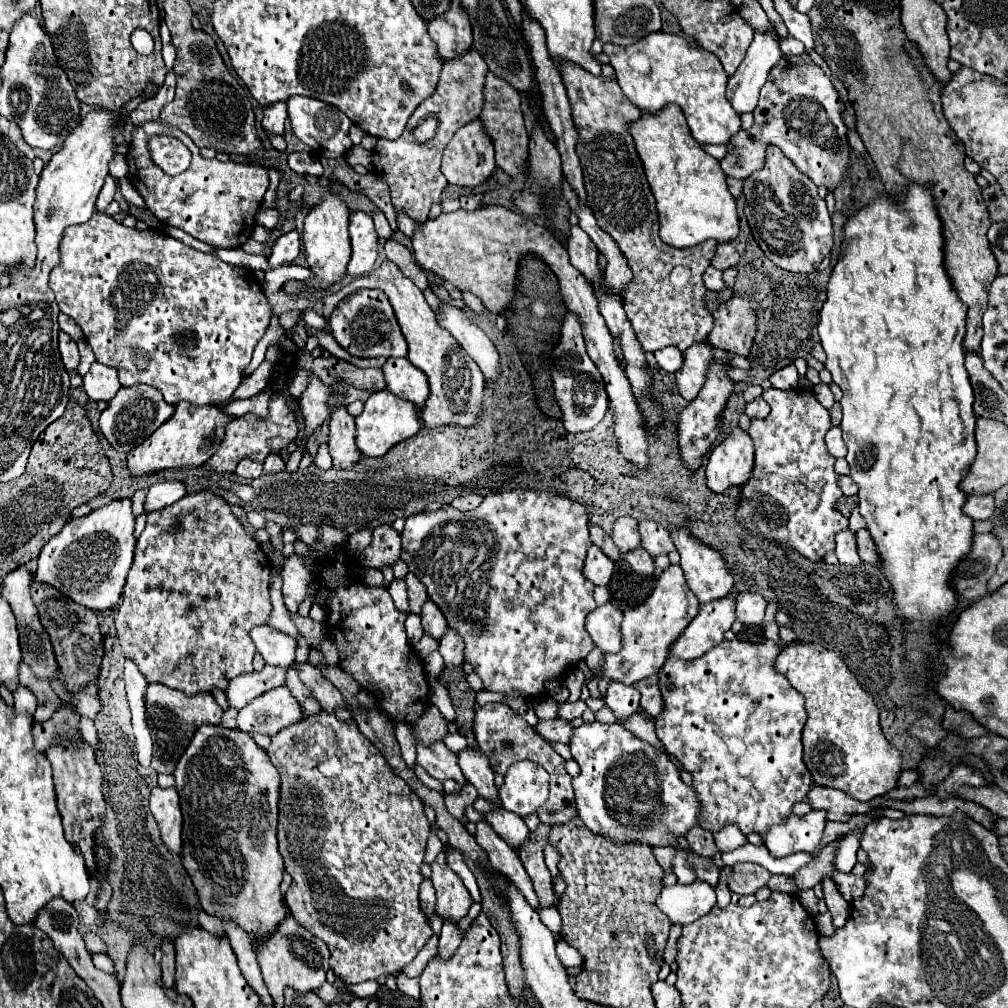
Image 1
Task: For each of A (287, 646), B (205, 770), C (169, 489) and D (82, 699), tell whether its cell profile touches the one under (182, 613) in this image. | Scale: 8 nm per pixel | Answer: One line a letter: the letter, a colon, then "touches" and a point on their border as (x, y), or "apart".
A: touches (250, 636)
B: apart
C: touches (167, 505)
D: apart

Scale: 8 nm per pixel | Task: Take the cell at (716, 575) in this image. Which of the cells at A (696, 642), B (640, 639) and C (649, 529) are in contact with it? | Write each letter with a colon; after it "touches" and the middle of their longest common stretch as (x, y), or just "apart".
A: touches (718, 598)
B: touches (688, 584)
C: touches (671, 540)

